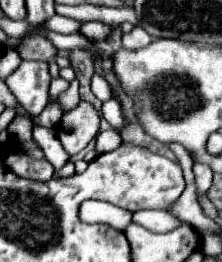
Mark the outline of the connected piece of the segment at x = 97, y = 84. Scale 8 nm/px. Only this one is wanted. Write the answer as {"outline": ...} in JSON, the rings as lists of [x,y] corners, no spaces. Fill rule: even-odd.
{"outline":[[[99,74],[93,76],[93,80],[91,80],[91,90],[93,90],[93,94],[95,94],[101,102],[105,102],[105,100],[111,98],[111,88],[109,88],[107,80],[101,78]]]}

